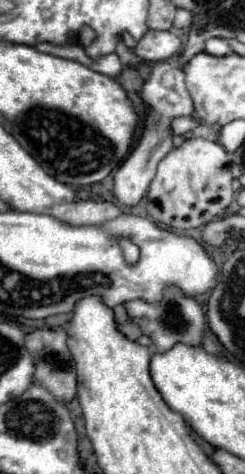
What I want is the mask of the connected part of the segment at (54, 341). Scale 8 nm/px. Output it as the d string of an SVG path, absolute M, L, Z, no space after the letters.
M42 327L26 335L28 349L36 357L34 381L40 381L54 397L68 403L76 397L76 367L66 347L64 329Z

